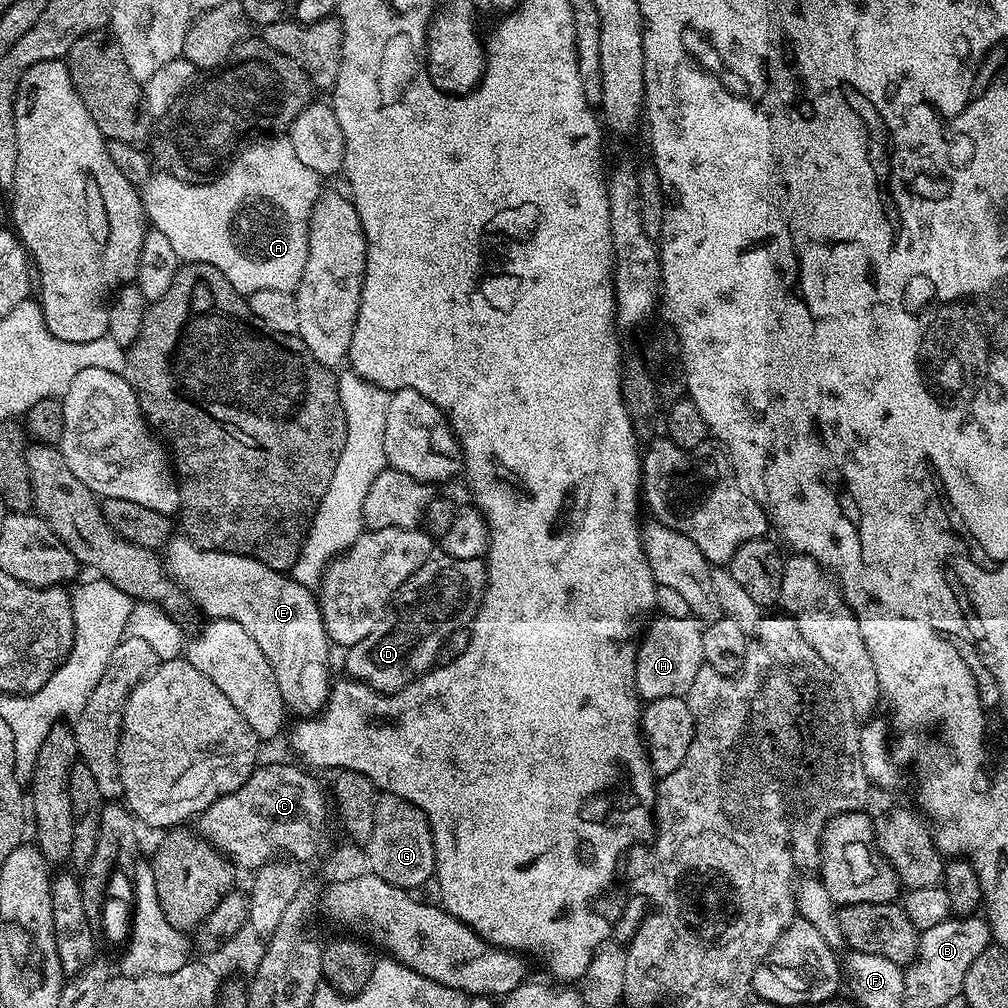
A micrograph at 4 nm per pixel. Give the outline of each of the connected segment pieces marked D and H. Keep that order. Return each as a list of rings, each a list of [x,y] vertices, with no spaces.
[[[437,555],[417,570],[417,572],[399,588],[392,598],[391,605],[383,618],[352,648],[347,649],[344,668],[349,677],[373,688],[375,692],[397,692],[407,684],[413,684],[420,676],[429,671],[437,663],[440,648],[454,634],[456,628],[471,625],[484,601],[484,588],[488,585],[488,570],[483,559],[463,560]]]
[[[657,615],[655,619],[645,627],[636,650],[636,690],[639,699],[649,702],[671,696],[687,697],[690,686],[694,686],[694,678],[698,678],[698,670],[705,667],[702,652],[704,628],[695,615],[686,618]]]

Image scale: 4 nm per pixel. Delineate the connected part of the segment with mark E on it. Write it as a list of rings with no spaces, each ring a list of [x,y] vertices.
[[[180,534],[169,539],[162,559],[169,576],[180,585],[187,599],[205,612],[205,617],[238,622],[258,642],[258,650],[272,664],[285,705],[291,711],[293,708],[297,717],[311,718],[324,709],[334,675],[328,669],[330,641],[313,589],[254,558],[206,550]]]

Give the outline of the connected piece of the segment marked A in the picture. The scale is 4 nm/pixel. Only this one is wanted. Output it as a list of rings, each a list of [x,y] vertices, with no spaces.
[[[260,138],[255,142],[249,143],[244,151],[239,153],[236,159],[225,167],[223,172],[206,184],[187,184],[160,170],[149,176],[145,184],[142,185],[144,215],[147,223],[151,227],[162,230],[162,234],[166,234],[170,246],[174,246],[174,254],[179,256],[181,261],[189,264],[209,264],[218,270],[222,270],[222,274],[226,274],[226,282],[230,282],[230,286],[234,286],[234,290],[238,290],[241,294],[251,294],[258,290],[286,290],[287,292],[295,293],[296,287],[302,282],[302,274],[308,257],[308,223],[310,222],[310,214],[314,210],[314,202],[320,197],[322,191],[322,185],[320,185],[322,184],[322,178],[317,172],[310,170],[310,166],[305,166],[298,158],[298,154],[294,154],[294,146],[291,140],[287,138],[281,138],[281,140],[272,139],[276,138]]]

